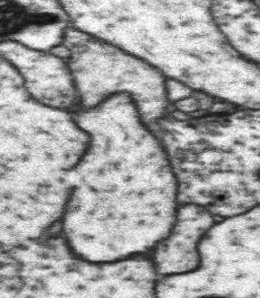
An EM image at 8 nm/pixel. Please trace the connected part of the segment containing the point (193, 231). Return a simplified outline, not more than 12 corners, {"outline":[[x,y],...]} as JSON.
{"outline":[[183,205],[153,251],[161,275],[195,271],[197,245],[213,225],[201,205]]}

